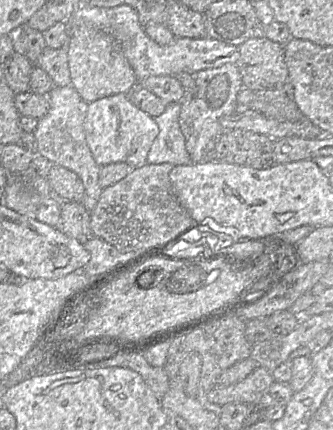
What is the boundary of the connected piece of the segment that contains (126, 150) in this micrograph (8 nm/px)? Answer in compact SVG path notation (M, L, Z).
M119 93L88 103L84 132L97 164L103 166L124 162L135 168L147 163L147 155L159 133L159 127L153 117L129 100L127 93Z

